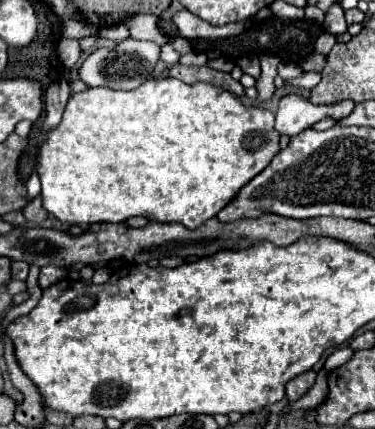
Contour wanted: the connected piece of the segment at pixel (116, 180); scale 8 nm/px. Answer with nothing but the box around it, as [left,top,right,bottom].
[41,77,279,229]

